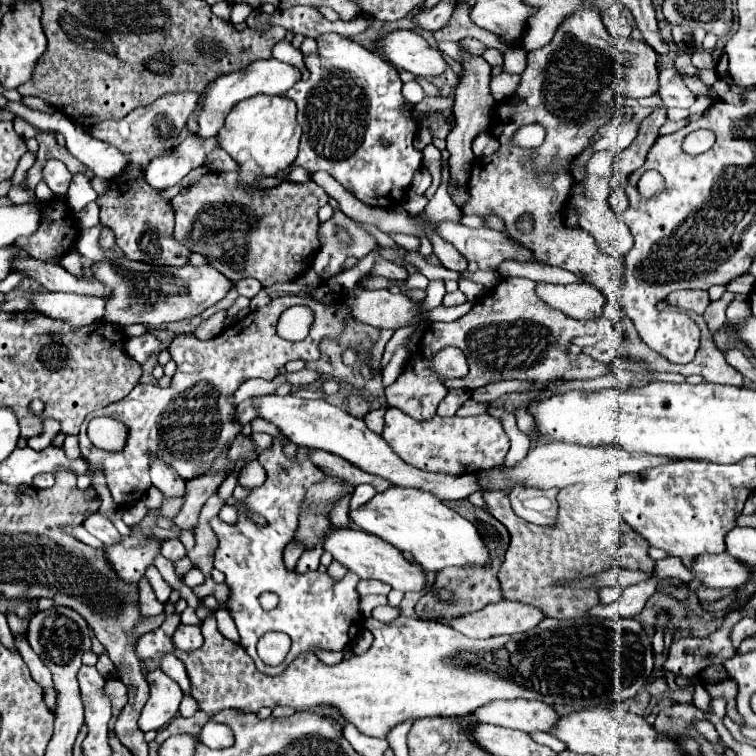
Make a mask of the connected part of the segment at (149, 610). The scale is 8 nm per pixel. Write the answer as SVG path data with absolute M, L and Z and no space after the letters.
M142 577L138 581L140 585L140 611L144 611L144 615L156 615L156 613L162 613L164 611L164 605L156 599L150 583L146 577Z

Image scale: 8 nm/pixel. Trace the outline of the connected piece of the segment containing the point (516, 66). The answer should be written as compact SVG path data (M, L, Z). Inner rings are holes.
M510 49L506 53L506 61L504 61L504 71L506 73L516 73L520 75L526 67L526 51L524 49Z

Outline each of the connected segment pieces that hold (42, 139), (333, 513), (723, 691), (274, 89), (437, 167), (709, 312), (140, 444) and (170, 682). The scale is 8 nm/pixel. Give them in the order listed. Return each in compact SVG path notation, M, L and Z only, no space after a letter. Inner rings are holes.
M38 131L36 141L38 141L38 157L36 157L36 161L34 161L32 167L42 169L44 161L48 161L48 159L60 159L60 161L66 163L66 167L68 167L70 171L74 171L74 173L86 171L90 177L94 177L80 161L76 161L76 159L68 153L68 149L64 149L64 147L60 147L60 145L56 143L56 131Z
M342 495L336 499L336 503L330 505L330 511L328 511L328 517L330 517L330 523L336 525L336 527L348 527L350 525L350 517L348 517L348 511L350 511L350 497L352 495Z
M724 679L724 681L718 681L718 683L712 683L712 685L706 685L706 691L708 695L714 699L714 697L722 697L726 701L726 715L730 719L740 719L738 711L736 711L736 691L738 691L738 685L734 679Z
M266 59L266 61L254 61L252 65L248 65L246 69L228 73L228 75L220 75L214 81L210 81L206 85L204 97L202 97L202 109L198 115L198 135L200 137L212 137L218 135L218 131L224 125L224 117L230 113L230 109L234 105L238 105L240 101L258 95L258 93L266 93L266 95L282 95L286 93L296 81L300 81L302 77L302 69L278 59Z
M432 143L423 150L423 161L432 176L432 184L425 192L425 197L430 200L441 184L442 154Z
M726 291L718 301L712 301L712 303L706 307L706 311L704 311L704 321L706 321L708 329L710 329L710 333L720 331L722 325L726 323L726 307L728 307L728 303L730 303L732 299L734 299L734 293Z
M284 295L284 297L276 297L272 299L266 307L248 313L244 319L236 321L234 325L226 327L226 331L222 331L218 337L208 339L208 341L200 341L194 335L180 335L176 337L166 349L170 351L170 355L174 355L174 363L176 363L176 373L172 377L172 385L168 389L160 389L160 387L134 387L124 399L106 405L104 409L96 409L96 413L90 413L78 433L78 441L80 441L80 451L82 455L90 461L90 465L100 465L102 467L102 475L106 477L106 485L112 493L112 499L116 503L136 503L148 489L150 489L150 475L148 475L148 463L152 455L162 457L164 461L168 461L176 473L182 479L192 479L198 477L210 469L226 469L232 471L232 463L226 461L226 451L230 447L230 443L234 441L234 437L240 433L240 425L234 423L234 405L230 401L230 395L238 389L238 385L246 379L252 377L262 377L262 379L274 379L276 377L276 369L284 367L286 361L290 359L302 359L302 361L310 361L310 359L318 359L320 351L318 345L322 339L336 339L344 333L344 325L350 319L350 309L342 299L336 299L332 305L320 303L312 297L302 297L302 295ZM292 305L308 305L314 311L314 325L310 329L310 335L304 341L286 341L276 333L276 321L282 315L282 311L286 311ZM336 307L344 307L344 317L336 311ZM94 417L112 417L116 421L120 421L122 425L128 427L128 439L122 451L106 451L100 449L96 445L90 443L88 435L86 435L86 425L94 419Z
M162 669L148 673L150 685L150 699L142 709L138 727L142 731L162 729L178 715L178 705L182 701L182 691L174 679L170 679Z

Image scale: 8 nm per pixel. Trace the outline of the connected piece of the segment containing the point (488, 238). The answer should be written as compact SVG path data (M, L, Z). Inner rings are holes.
M454 221L438 223L436 231L440 237L456 245L456 249L468 259L478 263L482 271L494 271L502 261L514 259L522 263L540 263L536 257L532 257L532 251L528 251L524 245L514 243L508 239L502 231L494 229L470 229Z

